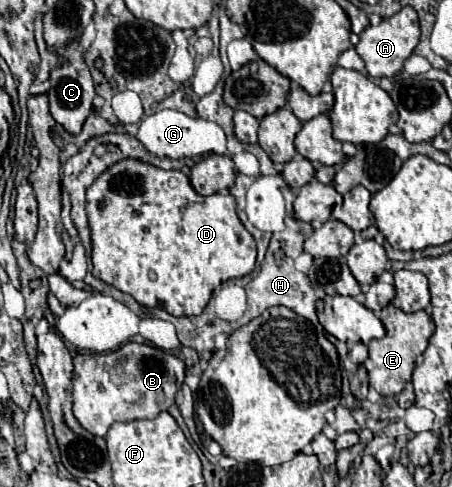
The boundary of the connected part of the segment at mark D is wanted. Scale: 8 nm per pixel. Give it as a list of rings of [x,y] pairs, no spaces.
[[[125,158],[117,164],[113,164],[111,168],[107,168],[89,188],[87,188],[87,216],[89,216],[89,228],[91,228],[91,260],[93,260],[93,276],[131,294],[141,306],[145,308],[163,308],[169,310],[169,314],[173,316],[197,316],[205,310],[207,302],[211,300],[211,292],[225,280],[231,278],[243,278],[245,274],[249,274],[255,268],[255,258],[257,258],[257,250],[255,250],[255,240],[253,236],[245,230],[245,226],[239,222],[237,218],[237,210],[235,210],[235,198],[231,194],[223,196],[223,194],[211,194],[211,196],[199,196],[193,186],[189,184],[189,178],[181,172],[181,170],[161,170],[155,166],[147,166],[141,160],[133,160],[133,158]]]

